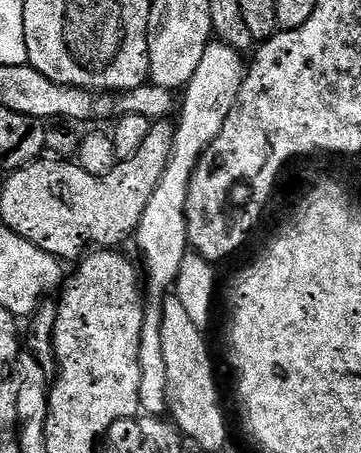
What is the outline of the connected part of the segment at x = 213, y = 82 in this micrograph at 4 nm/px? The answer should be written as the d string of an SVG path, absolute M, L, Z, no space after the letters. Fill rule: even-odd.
M212 40L208 42L205 48L205 56L201 56L201 64L197 64L197 72L193 72L193 76L187 81L187 85L181 94L181 105L177 110L177 119L174 123L175 135L173 136L173 148L169 160L165 164L165 172L161 175L161 184L157 184L157 188L153 191L153 196L149 200L149 204L145 204L145 216L141 216L141 224L137 231L137 239L139 238L139 250L143 253L143 262L147 265L147 274L145 278L145 298L146 306L143 312L143 331L141 332L141 352L139 359L143 367L141 368L141 392L139 393L139 405L142 413L147 416L163 416L168 413L169 407L167 404L167 381L165 380L165 360L161 356L161 320L163 319L163 303L168 297L169 291L179 281L179 273L181 272L181 264L185 260L185 256L189 253L189 243L187 240L187 217L185 216L185 204L189 200L189 184L193 180L193 172L197 168L197 164L201 160L201 156L205 152L205 148L209 148L209 144L213 144L213 140L217 140L217 136L221 132L221 128L225 128L225 120L229 120L229 112L233 112L233 108L237 104L237 96L243 87L243 76L245 73L245 58L240 51L235 50L232 46L228 46L226 42Z

